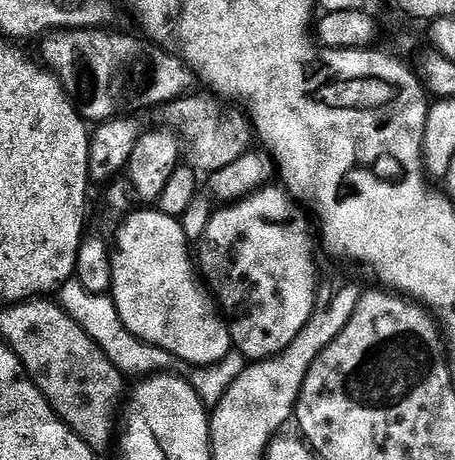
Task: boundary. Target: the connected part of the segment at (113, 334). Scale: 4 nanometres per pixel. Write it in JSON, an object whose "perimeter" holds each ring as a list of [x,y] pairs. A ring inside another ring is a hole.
{"perimeter":[[[71,279],[61,286],[62,301],[60,300],[60,308],[89,335],[91,342],[102,350],[102,356],[111,361],[117,367],[119,373],[130,378],[137,375],[138,364],[141,361],[169,362],[171,360],[168,351],[164,351],[155,345],[149,345],[146,341],[139,341],[134,334],[127,331],[126,324],[118,318],[116,307],[109,296],[101,297],[98,293],[89,293],[84,286],[77,285],[76,282],[77,280]]]}

